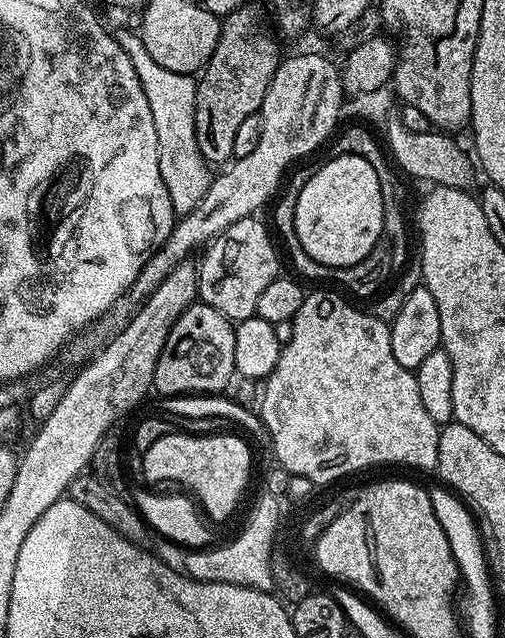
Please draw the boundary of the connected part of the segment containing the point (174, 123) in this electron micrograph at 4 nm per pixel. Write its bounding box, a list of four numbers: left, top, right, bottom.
[113,28,211,215]

